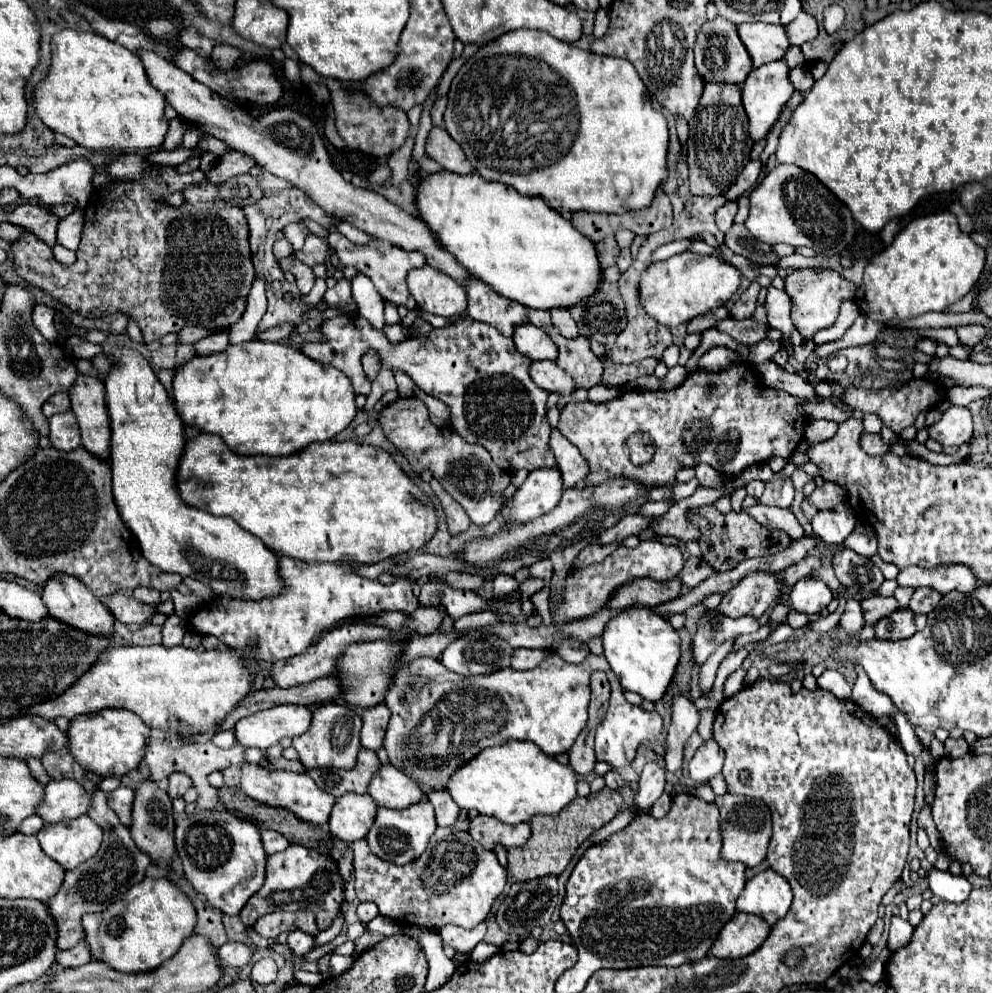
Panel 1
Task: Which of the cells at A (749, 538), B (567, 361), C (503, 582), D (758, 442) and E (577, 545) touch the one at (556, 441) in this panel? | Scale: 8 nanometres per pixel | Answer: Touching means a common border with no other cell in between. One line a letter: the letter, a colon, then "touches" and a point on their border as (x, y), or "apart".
A: apart
B: apart
C: apart
D: touches (579, 452)
E: touches (574, 486)

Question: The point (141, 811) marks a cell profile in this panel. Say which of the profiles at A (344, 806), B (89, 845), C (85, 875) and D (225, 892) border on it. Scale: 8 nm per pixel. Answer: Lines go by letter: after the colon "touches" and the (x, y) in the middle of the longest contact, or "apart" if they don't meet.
A: apart
B: apart
C: touches (139, 848)
D: touches (174, 838)

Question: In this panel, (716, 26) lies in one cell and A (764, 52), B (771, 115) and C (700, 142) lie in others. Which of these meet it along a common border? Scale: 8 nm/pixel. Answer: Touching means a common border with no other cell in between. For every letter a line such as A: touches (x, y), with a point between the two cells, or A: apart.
A: touches (744, 47)
B: touches (747, 76)
C: touches (723, 83)

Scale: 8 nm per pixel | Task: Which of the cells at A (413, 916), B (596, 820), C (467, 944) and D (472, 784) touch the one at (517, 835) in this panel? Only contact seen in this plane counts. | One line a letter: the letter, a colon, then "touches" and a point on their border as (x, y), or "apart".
A: touches (478, 842)
B: touches (526, 840)
C: apart
D: touches (502, 820)

